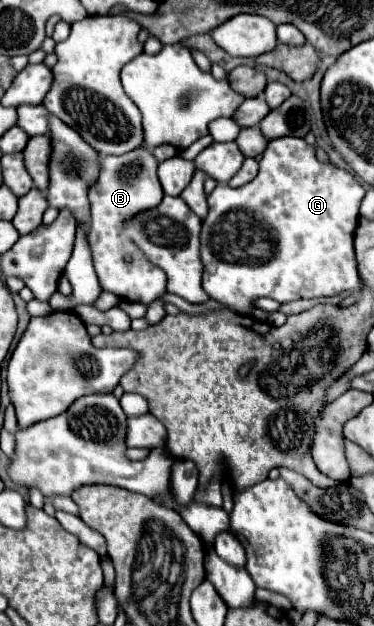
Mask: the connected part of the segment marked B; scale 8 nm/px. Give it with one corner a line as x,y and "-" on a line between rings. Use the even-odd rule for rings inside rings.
139,147
131,153
119,157
105,157
101,161
101,173
93,187
89,189
91,201
91,231
89,231
89,245
93,251
95,271
99,283
105,291
111,291
129,303
153,303
157,297
167,293
167,275
163,269
149,263
143,251
125,237
123,229
129,219
145,209
153,209
165,197
161,183
157,179
157,159
147,147
-
125,255
131,255
133,261
125,263

